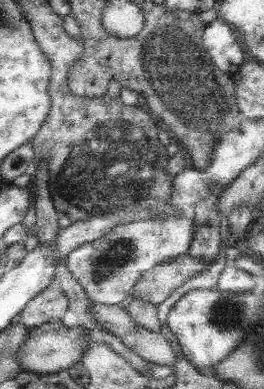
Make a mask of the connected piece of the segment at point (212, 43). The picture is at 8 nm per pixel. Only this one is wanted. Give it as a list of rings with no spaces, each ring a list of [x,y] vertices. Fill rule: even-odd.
[[[217,17],[205,24],[201,37],[203,51],[217,70],[231,76],[244,61],[245,50],[235,40],[233,28]]]

